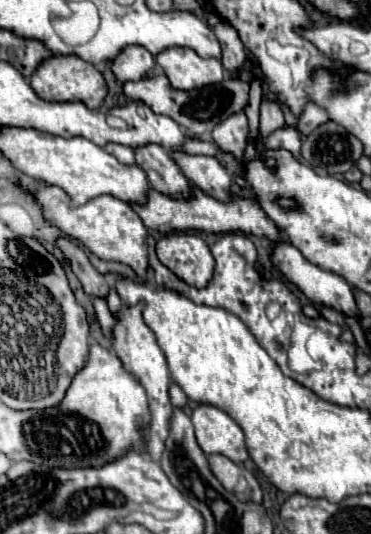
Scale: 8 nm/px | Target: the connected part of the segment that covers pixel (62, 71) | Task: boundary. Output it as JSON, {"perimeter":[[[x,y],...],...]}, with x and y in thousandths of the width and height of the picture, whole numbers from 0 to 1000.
{"perimeter":[[[140,105],[124,109],[81,150],[86,169],[129,191],[221,191],[232,202],[270,202],[286,184],[286,154],[275,139],[210,105]]]}

